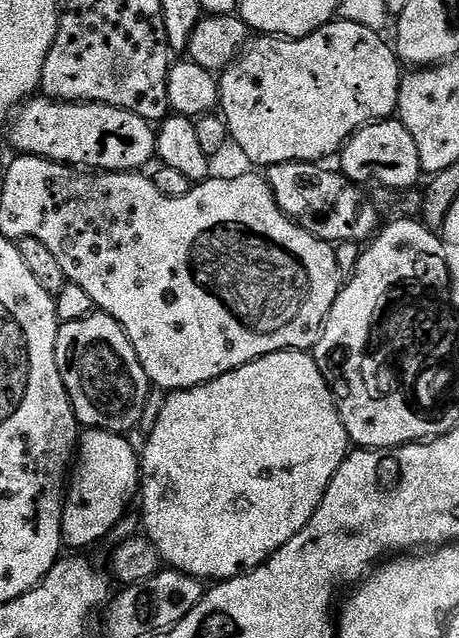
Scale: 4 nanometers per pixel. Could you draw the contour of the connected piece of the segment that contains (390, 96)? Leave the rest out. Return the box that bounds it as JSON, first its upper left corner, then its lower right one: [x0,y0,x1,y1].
[218,17,403,169]

